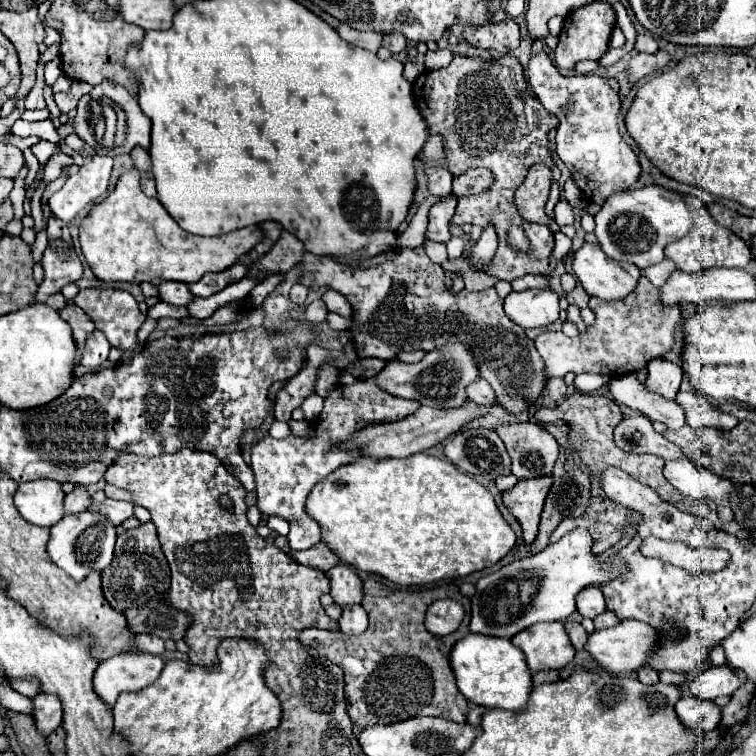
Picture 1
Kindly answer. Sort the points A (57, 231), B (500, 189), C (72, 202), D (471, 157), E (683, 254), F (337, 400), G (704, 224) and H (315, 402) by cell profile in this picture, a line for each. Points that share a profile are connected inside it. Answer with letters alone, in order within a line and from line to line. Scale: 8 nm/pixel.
A
B D
C
E G
F
H

